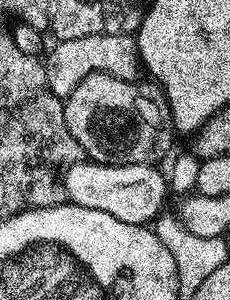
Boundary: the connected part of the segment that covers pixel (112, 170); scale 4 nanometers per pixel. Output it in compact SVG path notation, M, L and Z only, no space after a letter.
M80 161L74 163L65 173L63 184L67 190L67 198L72 203L85 209L101 209L101 213L109 213L109 217L117 217L117 221L147 225L164 210L163 198L169 195L168 180L159 169L149 163L109 165Z

